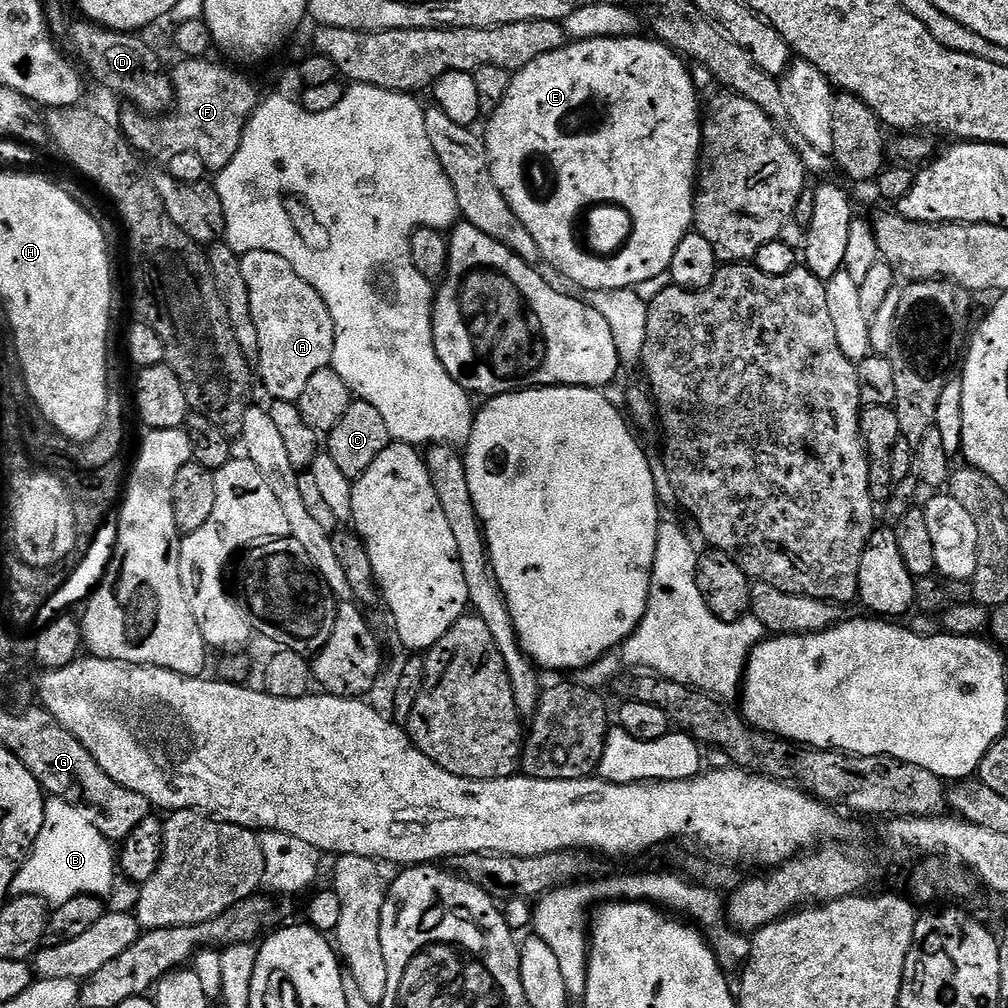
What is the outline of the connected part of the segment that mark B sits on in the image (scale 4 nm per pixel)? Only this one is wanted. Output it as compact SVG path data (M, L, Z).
M48 796L44 802L42 830L14 878L11 895L37 896L49 906L79 896L108 898L116 884L112 875L117 872L118 856L113 841L101 834L92 817L60 796Z

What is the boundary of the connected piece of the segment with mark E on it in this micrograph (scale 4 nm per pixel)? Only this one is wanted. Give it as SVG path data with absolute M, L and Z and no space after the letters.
M637 34L634 36L623 36L622 38L578 40L565 43L563 48L554 50L554 54L542 54L542 58L530 62L530 66L526 66L522 71L513 75L510 82L510 90L506 90L506 98L502 102L502 106L498 106L498 110L494 110L494 114L487 117L486 124L488 124L488 129L482 132L482 139L488 151L490 174L494 174L494 186L498 186L498 190L502 190L502 198L506 198L510 210L514 210L514 214L518 214L518 222L522 222L522 226L526 226L526 230L530 230L530 235L534 237L534 242L538 242L538 250L541 257L545 261L552 263L566 278L570 278L571 281L576 282L579 286L584 286L586 290L618 291L620 289L635 289L637 284L646 282L646 278L654 278L658 274L667 272L670 262L674 258L674 250L678 250L678 242L682 242L682 238L690 231L694 224L694 185L700 163L702 104L696 101L696 84L692 81L691 74L688 73L687 66L689 67L689 65L677 53L673 52L668 45L660 43L655 38L643 40L642 37L643 35Z

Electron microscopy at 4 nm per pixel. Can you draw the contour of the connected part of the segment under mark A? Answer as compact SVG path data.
M262 250L246 252L240 256L242 275L249 291L250 311L258 330L258 380L264 383L272 400L299 401L306 382L318 374L318 370L332 363L336 335L334 322L326 302L278 254Z

